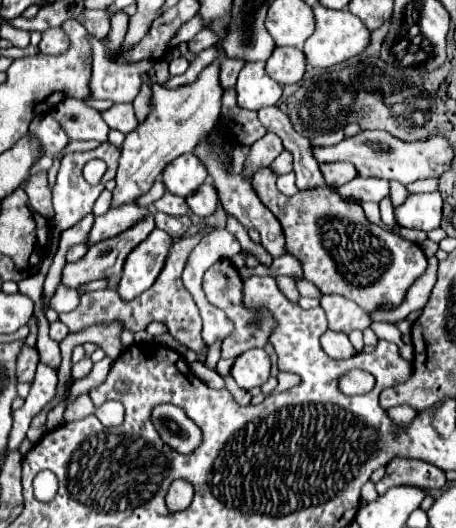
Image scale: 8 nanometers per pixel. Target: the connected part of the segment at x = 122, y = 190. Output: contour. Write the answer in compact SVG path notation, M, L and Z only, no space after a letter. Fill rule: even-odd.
M220 59L208 65L200 77L178 89L164 89L158 83L152 85L152 113L144 123L136 127L136 131L128 133L122 143L120 167L116 175L116 189L112 191L112 207L120 207L126 203L134 203L136 197L144 195L158 175L162 175L164 167L176 157L194 151L200 139L214 129L214 123L220 115L222 87L218 83L218 67Z

